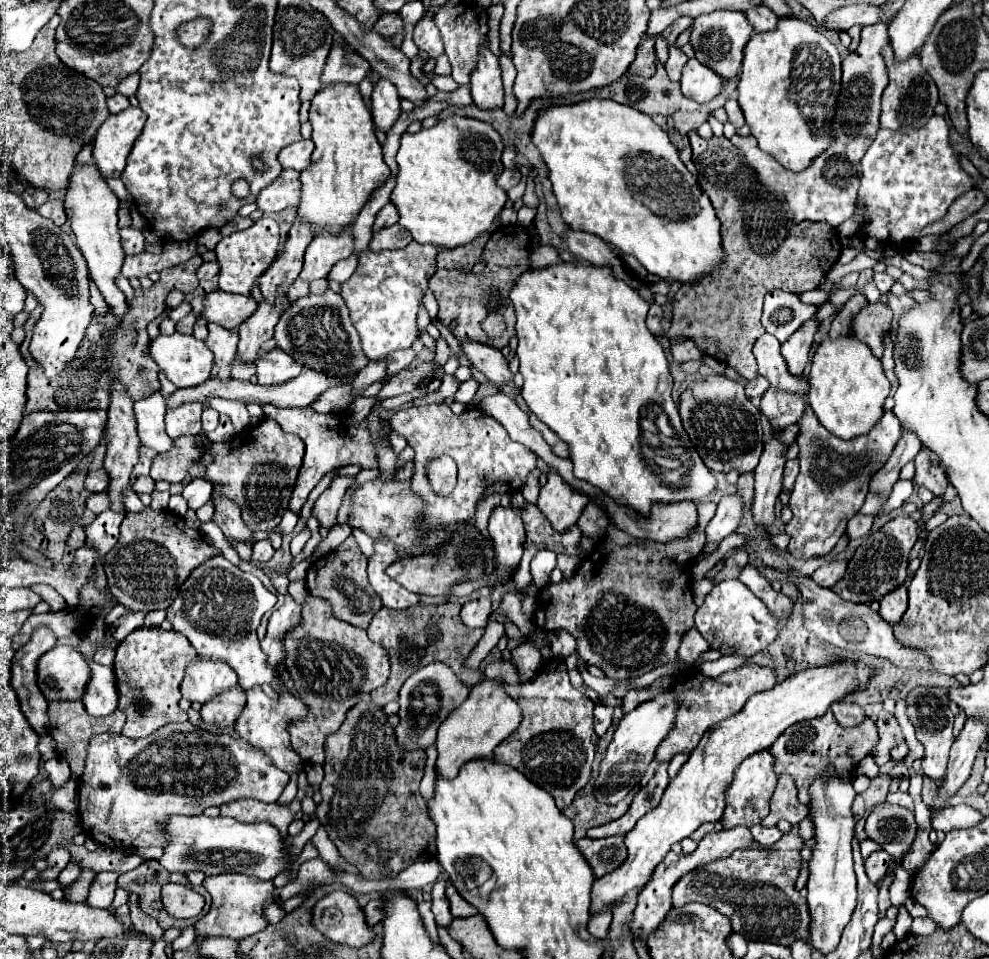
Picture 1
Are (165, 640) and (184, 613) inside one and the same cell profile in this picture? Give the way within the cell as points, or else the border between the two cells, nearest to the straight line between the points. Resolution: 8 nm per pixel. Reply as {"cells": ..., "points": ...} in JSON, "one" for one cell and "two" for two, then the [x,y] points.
{"cells":"two","points":[[173,630],[182,633],[190,641],[190,644],[193,645],[193,647],[196,649],[198,658]]}

